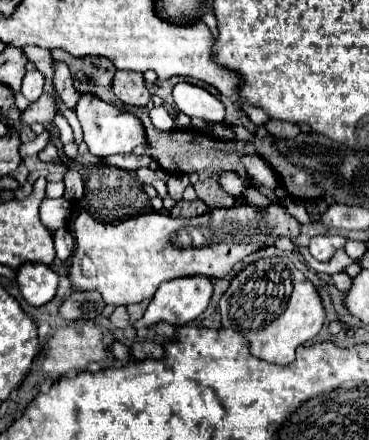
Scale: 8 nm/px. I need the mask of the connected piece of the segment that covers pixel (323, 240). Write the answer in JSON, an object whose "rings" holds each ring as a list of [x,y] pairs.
{"rings":[[[317,235],[309,242],[309,252],[315,260],[325,260],[334,255],[337,248],[341,248],[347,242],[345,236],[338,235]]]}

